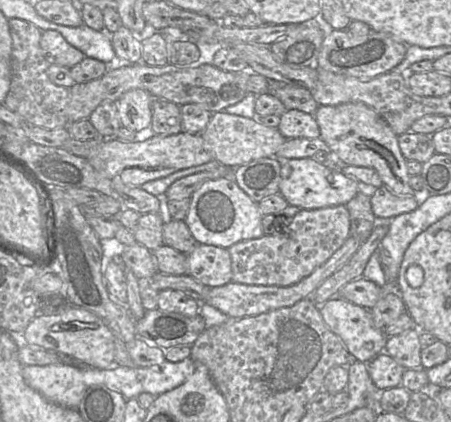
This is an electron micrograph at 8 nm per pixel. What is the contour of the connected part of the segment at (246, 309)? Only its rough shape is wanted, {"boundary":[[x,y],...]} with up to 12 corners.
{"boundary":[[349,236],[290,286],[229,282],[204,303],[230,317],[258,316],[310,298],[361,246]]}

